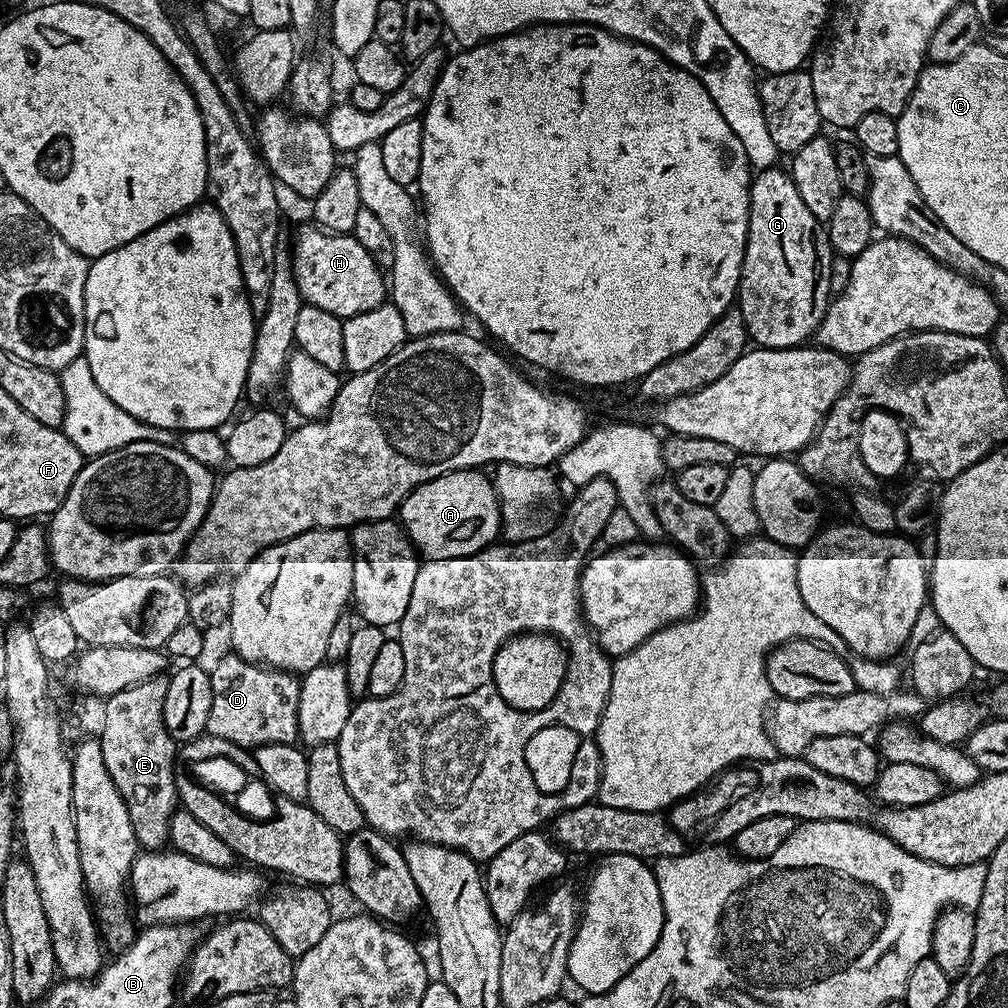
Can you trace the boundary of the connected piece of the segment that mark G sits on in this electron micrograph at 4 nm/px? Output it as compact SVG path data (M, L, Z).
M780 166L751 177L748 237L740 267L738 307L753 345L799 348L819 328L830 303L830 270L834 255L825 225L806 210L798 186Z

